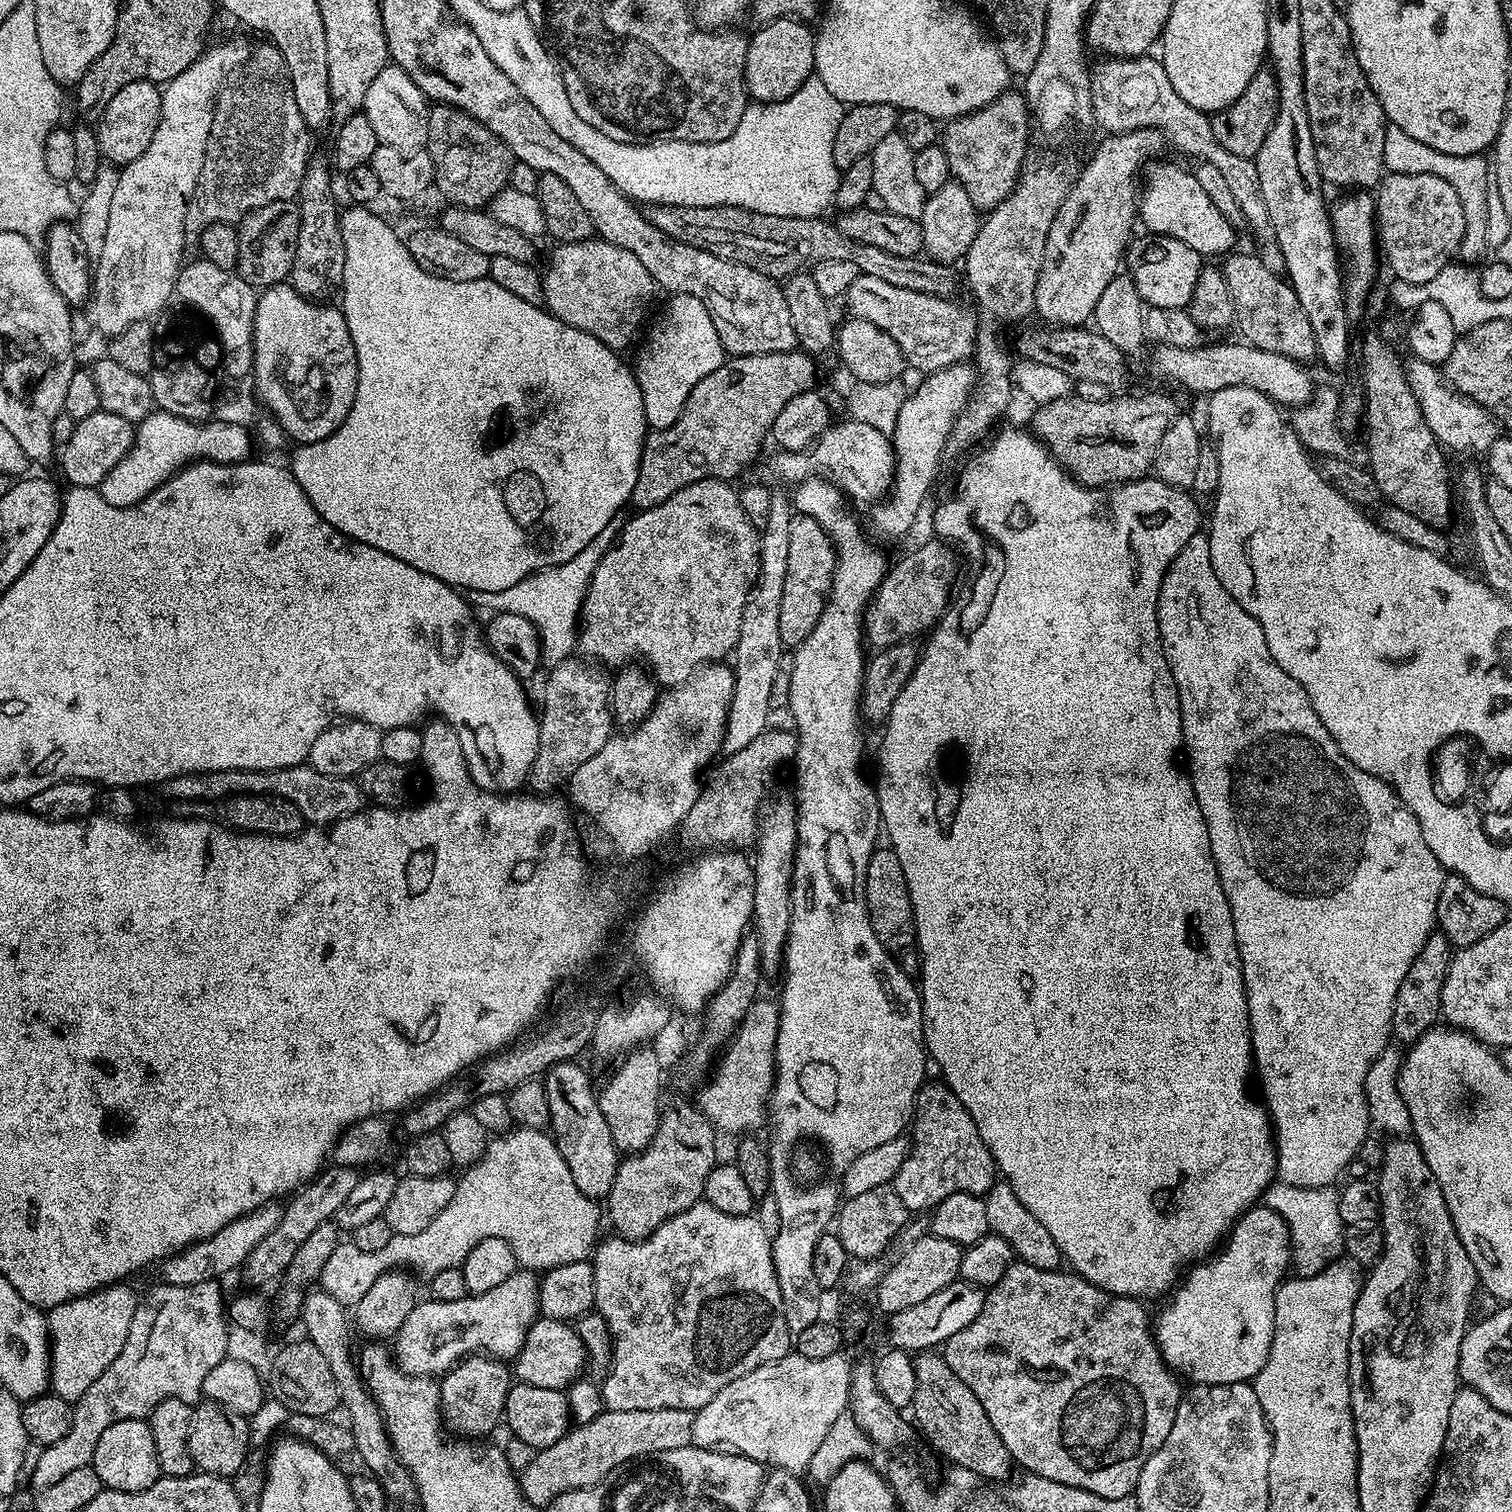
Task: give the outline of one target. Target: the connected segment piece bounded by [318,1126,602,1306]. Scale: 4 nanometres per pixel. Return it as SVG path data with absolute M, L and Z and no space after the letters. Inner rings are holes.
M513 1127L489 1139L484 1159L471 1165L465 1172L468 1173L456 1180L454 1198L446 1202L446 1207L434 1218L434 1222L430 1222L430 1226L426 1226L426 1230L409 1236L394 1234L390 1242L382 1246L382 1250L373 1252L358 1250L358 1246L351 1242L341 1242L334 1250L334 1254L330 1254L326 1266L322 1266L319 1287L326 1294L333 1296L339 1304L355 1306L362 1298L362 1294L366 1294L366 1290L374 1286L374 1282L383 1272L411 1269L421 1277L424 1275L424 1278L430 1278L438 1274L438 1270L461 1267L466 1254L470 1254L470 1250L474 1250L474 1246L478 1246L482 1238L502 1238L508 1243L510 1250L514 1250L517 1265L524 1270L547 1270L570 1262L588 1260L591 1257L601 1235L599 1234L600 1216L602 1220L601 1205L586 1194L582 1194L578 1186L574 1186L570 1166L566 1166L562 1154L558 1154L556 1141L547 1131L539 1128Z

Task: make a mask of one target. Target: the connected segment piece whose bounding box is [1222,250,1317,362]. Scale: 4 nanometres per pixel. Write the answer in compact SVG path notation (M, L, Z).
M1238 251L1223 257L1222 271L1226 286L1230 286L1230 298L1234 302L1236 315L1234 324L1237 329L1240 327L1240 332L1244 335L1241 337L1258 350L1270 350L1274 354L1282 354L1301 362L1315 361L1314 329L1306 319L1292 285L1283 275L1268 270L1259 255L1252 253L1251 256L1248 252Z

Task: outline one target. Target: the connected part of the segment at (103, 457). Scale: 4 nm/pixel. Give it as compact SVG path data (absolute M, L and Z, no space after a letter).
M103 410L90 414L90 418L82 418L76 422L74 434L70 434L70 442L66 442L58 452L60 468L69 481L69 485L78 488L99 489L100 484L122 462L122 458L132 449L136 437L134 425L126 418L118 418L118 414L110 414Z

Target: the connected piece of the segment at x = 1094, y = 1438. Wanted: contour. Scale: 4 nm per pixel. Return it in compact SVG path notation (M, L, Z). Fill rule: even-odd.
M1013 1262L998 1278L998 1282L987 1289L984 1305L978 1316L960 1333L954 1334L942 1344L942 1355L950 1370L954 1370L954 1374L958 1374L958 1378L962 1378L962 1382L966 1382L970 1390L974 1390L978 1402L982 1402L982 1410L986 1410L986 1418L990 1418L990 1426L998 1430L1002 1446L1006 1446L1009 1456L1019 1467L1020 1464L1024 1467L1025 1473L1050 1478L1050 1482L1062 1482L1066 1486L1098 1494L1102 1498L1132 1496L1142 1474L1142 1466L1150 1458L1150 1454L1154 1454L1154 1450L1158 1450L1158 1446L1166 1442L1166 1434L1170 1434L1170 1426L1174 1426L1174 1414L1182 1399L1181 1381L1162 1358L1160 1348L1156 1345L1150 1316L1144 1313L1140 1304L1143 1303L1131 1296L1113 1296L1111 1292L1094 1286L1071 1270L1051 1272L1023 1262ZM1120 1399L1124 1399L1124 1404L1116 1404Z

